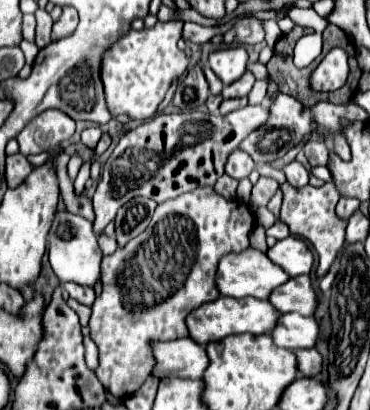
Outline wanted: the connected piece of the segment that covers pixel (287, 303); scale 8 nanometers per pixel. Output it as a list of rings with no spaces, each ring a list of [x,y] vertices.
[[[298,275],[294,279],[288,279],[288,283],[282,283],[272,291],[268,301],[272,307],[280,313],[300,313],[300,315],[312,315],[316,309],[316,291],[312,285],[312,279],[308,275]]]

